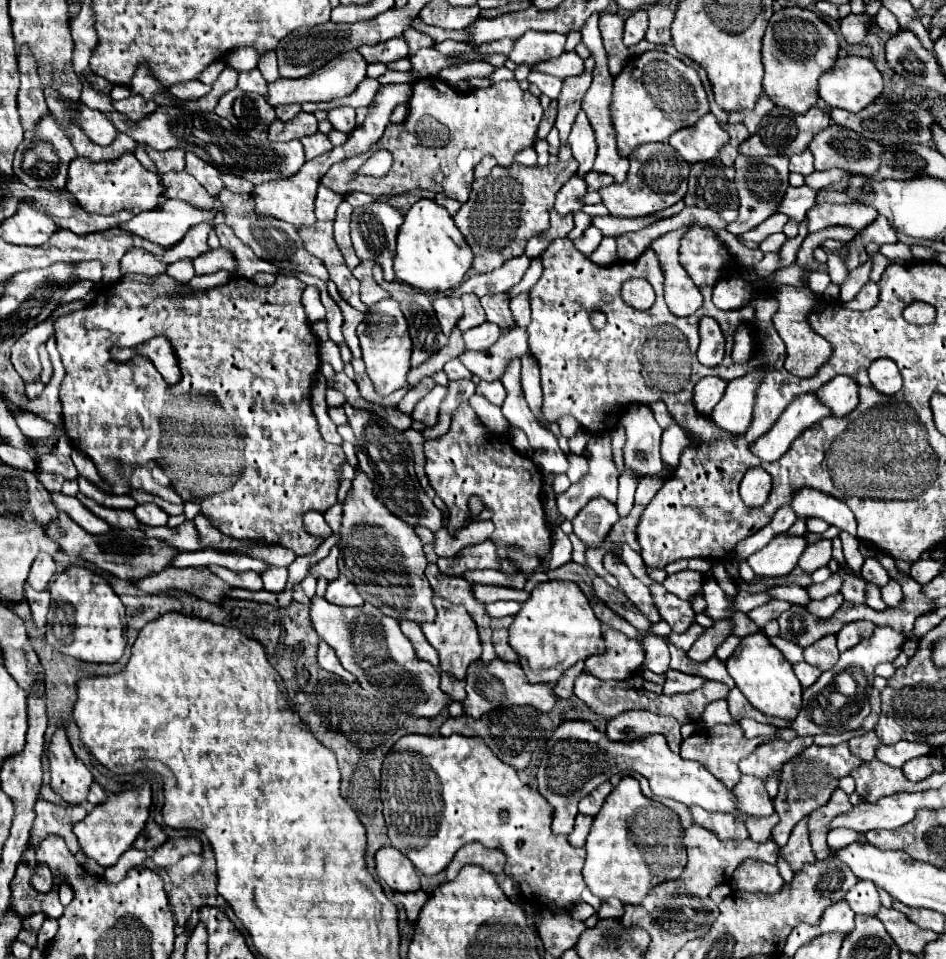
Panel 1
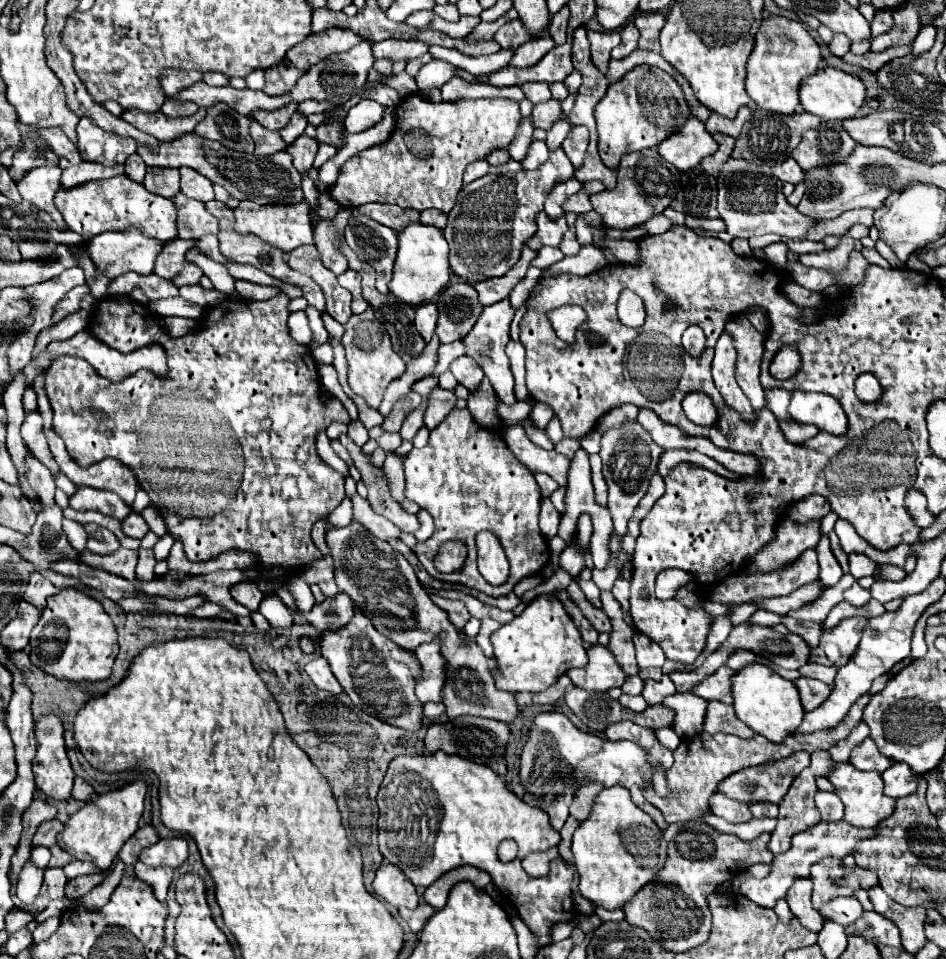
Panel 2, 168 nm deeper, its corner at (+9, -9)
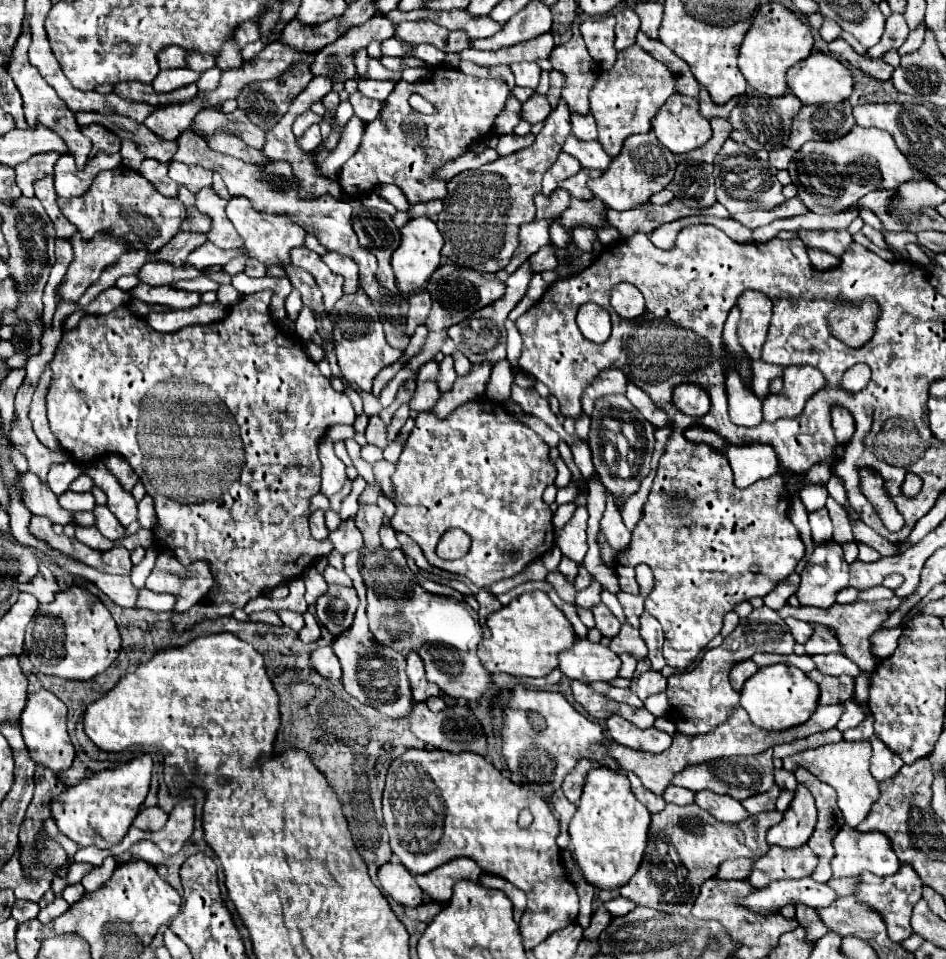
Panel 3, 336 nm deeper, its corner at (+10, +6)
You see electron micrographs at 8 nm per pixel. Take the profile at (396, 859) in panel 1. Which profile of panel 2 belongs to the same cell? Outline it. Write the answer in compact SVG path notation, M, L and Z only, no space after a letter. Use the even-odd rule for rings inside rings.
M384 862L378 870L376 870L376 878L372 882L374 892L390 902L392 906L400 908L416 908L418 906L418 894L414 884L410 884L410 880L406 880L406 876L402 876L402 872L398 872L398 868L394 868L394 864Z

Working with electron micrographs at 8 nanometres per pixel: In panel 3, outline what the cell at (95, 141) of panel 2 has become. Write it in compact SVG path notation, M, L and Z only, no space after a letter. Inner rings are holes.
M89 125L89 127L81 127L83 135L93 143L91 149L91 157L95 157L99 151L105 153L117 153L121 147L121 139L113 137L113 133L109 133L109 129L105 129L103 125Z

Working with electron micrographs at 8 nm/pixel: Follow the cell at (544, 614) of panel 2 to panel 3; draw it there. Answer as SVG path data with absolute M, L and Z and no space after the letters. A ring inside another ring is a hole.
M543 591L515 597L509 605L487 617L487 627L491 635L481 640L477 655L489 673L503 671L515 677L545 677L557 667L557 655L575 643L571 623Z

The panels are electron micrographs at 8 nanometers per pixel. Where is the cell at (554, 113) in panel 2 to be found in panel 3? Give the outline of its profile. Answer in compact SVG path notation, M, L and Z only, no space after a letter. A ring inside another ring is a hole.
M533 93L533 97L531 97L527 103L523 103L521 119L533 125L533 123L543 121L543 119L549 115L549 111L551 111L551 105L549 105L547 97L545 97L545 95Z

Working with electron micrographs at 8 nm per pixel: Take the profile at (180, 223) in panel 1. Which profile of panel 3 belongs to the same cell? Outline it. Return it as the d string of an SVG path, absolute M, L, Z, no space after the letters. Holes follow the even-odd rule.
M75 233L71 237L71 245L73 245L73 261L69 263L67 273L59 285L59 297L65 301L77 303L79 297L85 293L85 289L99 279L103 269L109 263L115 263L119 259L119 255L125 253L127 249L125 249L125 245L121 245L121 241L113 241L113 237L95 237L93 241L83 241L79 233Z

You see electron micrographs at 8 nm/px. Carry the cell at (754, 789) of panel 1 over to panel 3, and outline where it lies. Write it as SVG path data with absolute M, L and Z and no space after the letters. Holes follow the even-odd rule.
M699 791L699 793L695 793L695 803L701 809L709 811L717 821L723 821L723 823L741 823L749 817L745 807L739 801L733 801L733 797Z

